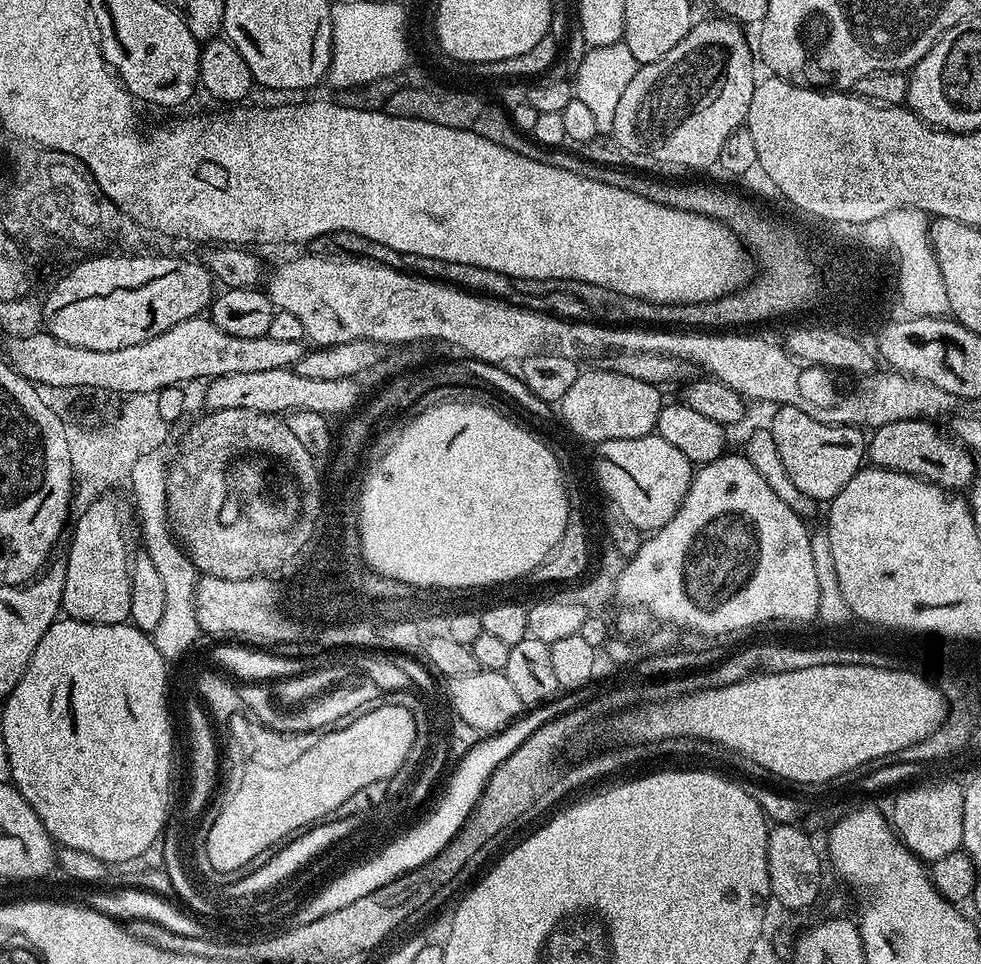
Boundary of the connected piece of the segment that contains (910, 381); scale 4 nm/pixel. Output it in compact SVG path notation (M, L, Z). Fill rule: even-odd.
M891 370L884 371L865 375L861 379L864 381L861 382L856 396L850 397L849 400L840 398L832 406L817 406L816 403L799 404L798 410L802 410L802 414L810 414L810 418L815 418L817 422L851 424L864 430L875 430L884 424L899 420L937 418L936 416L944 416L947 412L955 413L957 411L955 408L956 404L958 405L958 397L954 394L948 394L941 387L913 376L904 376L900 372Z

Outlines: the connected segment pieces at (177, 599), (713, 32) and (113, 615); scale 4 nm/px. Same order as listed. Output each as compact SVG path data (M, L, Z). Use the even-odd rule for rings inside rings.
M154 451L149 456L138 459L130 479L132 492L136 495L134 510L138 515L138 532L145 536L143 551L162 577L166 593L166 606L163 607L162 620L151 632L151 638L156 644L158 654L166 662L173 662L179 656L184 656L192 648L192 643L202 636L198 614L196 613L196 581L198 573L194 562L186 555L176 539L172 525L168 523L168 503L166 502L166 482L168 470L166 456L163 451Z
M727 18L719 19L693 23L686 38L670 54L658 58L658 62L639 65L634 78L630 78L630 86L626 86L618 101L618 110L614 110L610 135L625 154L636 159L637 169L648 174L668 174L664 172L700 172L711 164L713 167L720 159L722 142L747 121L750 98L754 98L758 83L756 68L752 65L754 48L748 45L741 25Z
M105 494L97 498L85 513L77 515L73 530L72 546L68 550L66 563L66 590L62 594L62 612L67 619L84 620L87 624L123 624L131 614L130 556L128 558L128 531L133 531L134 516L130 504L120 496Z

